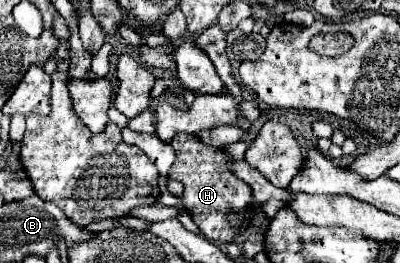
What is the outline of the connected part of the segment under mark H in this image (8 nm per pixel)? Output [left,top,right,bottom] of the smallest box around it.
[169,134,251,242]

